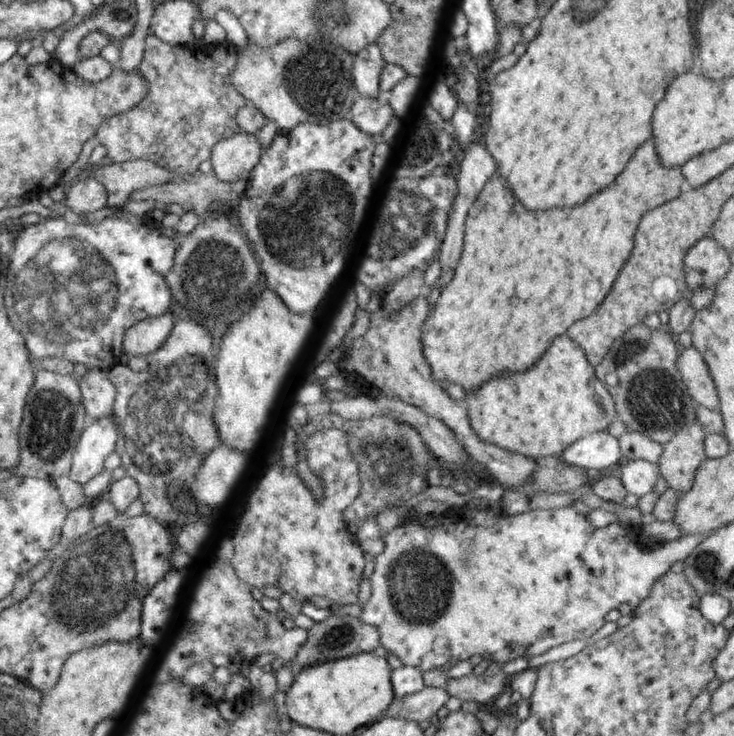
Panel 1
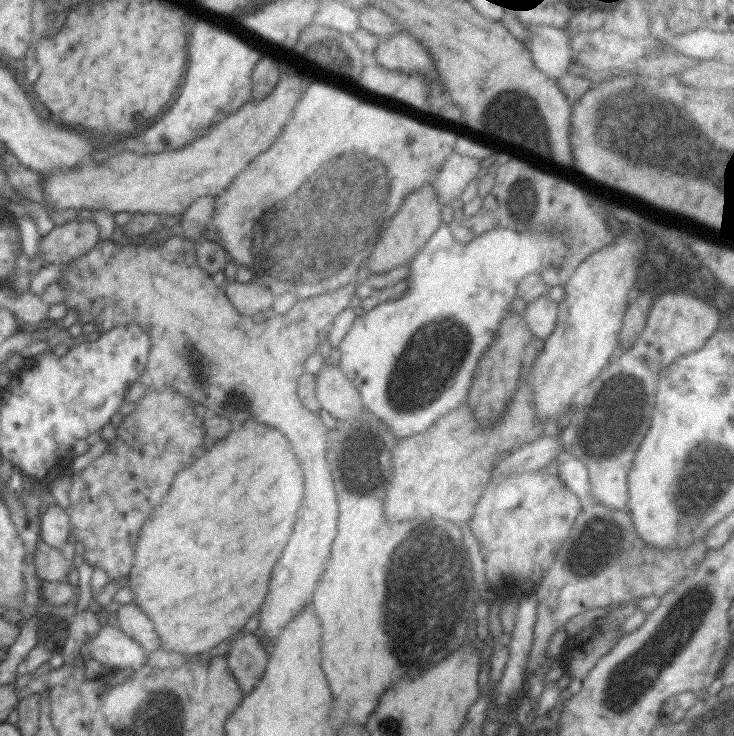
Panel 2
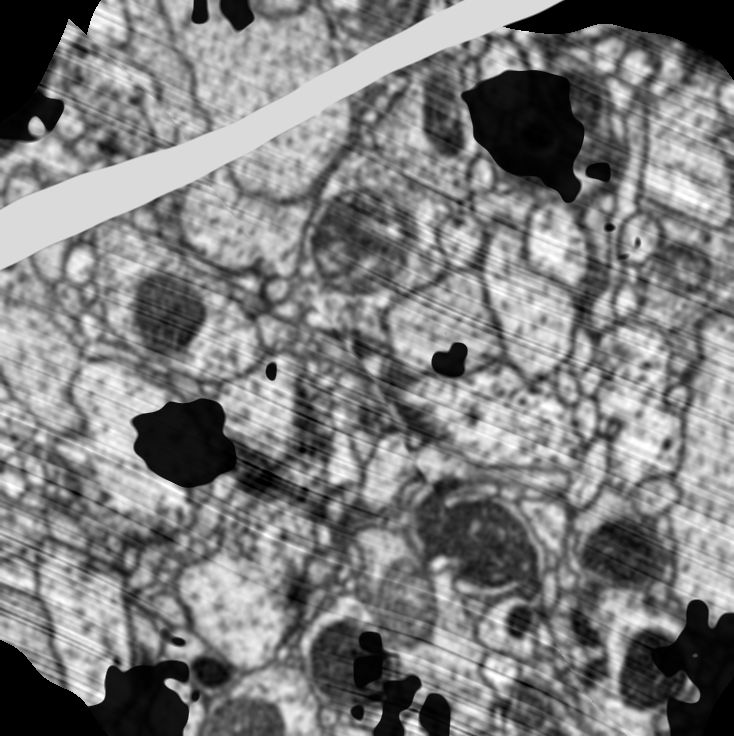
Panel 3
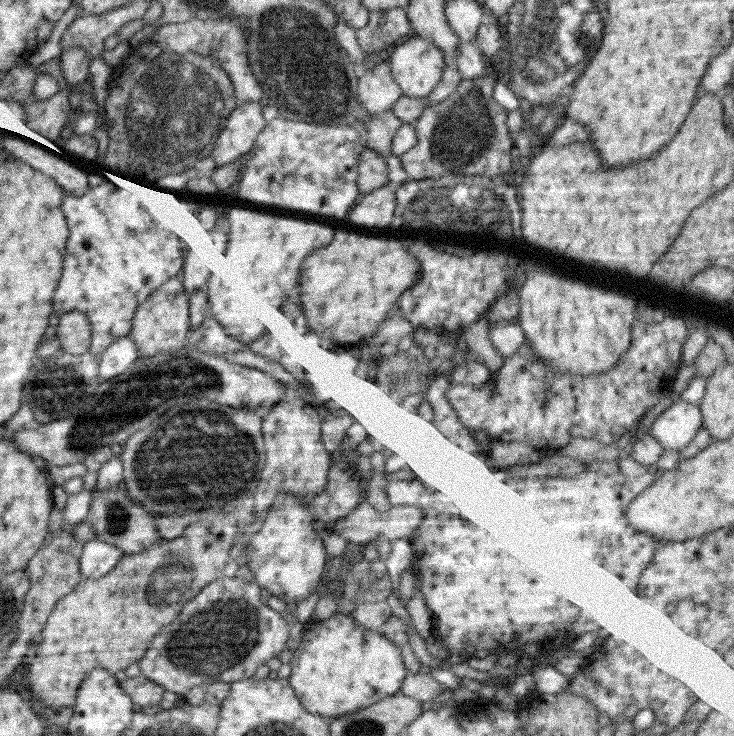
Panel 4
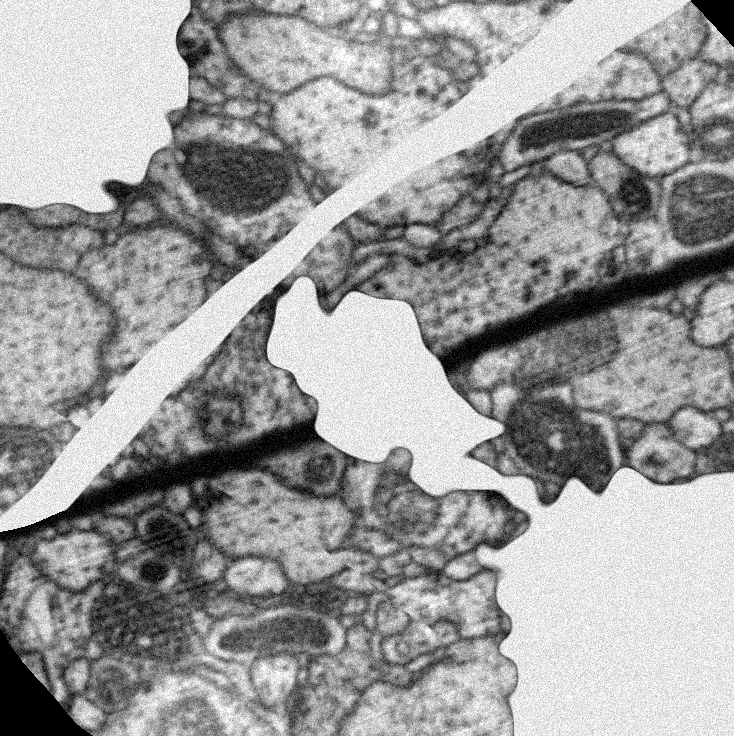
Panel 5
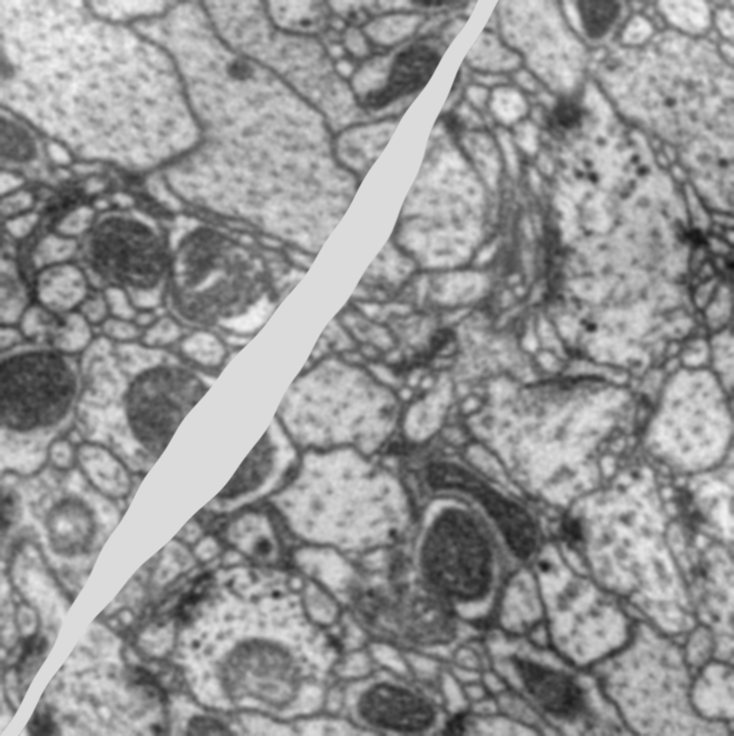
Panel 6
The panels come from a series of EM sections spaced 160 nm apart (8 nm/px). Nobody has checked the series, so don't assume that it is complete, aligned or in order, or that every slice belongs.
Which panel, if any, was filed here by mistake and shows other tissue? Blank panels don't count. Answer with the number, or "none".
2

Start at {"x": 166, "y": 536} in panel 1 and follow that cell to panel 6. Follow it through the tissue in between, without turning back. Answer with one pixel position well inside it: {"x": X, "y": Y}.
{"x": 572, "y": 698}

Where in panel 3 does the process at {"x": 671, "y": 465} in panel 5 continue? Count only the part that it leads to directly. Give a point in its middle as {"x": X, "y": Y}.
{"x": 507, "y": 624}

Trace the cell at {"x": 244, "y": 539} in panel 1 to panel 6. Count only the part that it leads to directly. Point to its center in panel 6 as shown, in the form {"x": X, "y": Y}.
{"x": 548, "y": 432}

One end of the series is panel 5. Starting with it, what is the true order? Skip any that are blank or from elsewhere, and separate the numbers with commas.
5, 3, 4, 6, 1

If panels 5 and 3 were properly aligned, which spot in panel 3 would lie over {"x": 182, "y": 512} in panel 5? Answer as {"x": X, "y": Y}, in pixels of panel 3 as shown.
{"x": 486, "y": 174}

